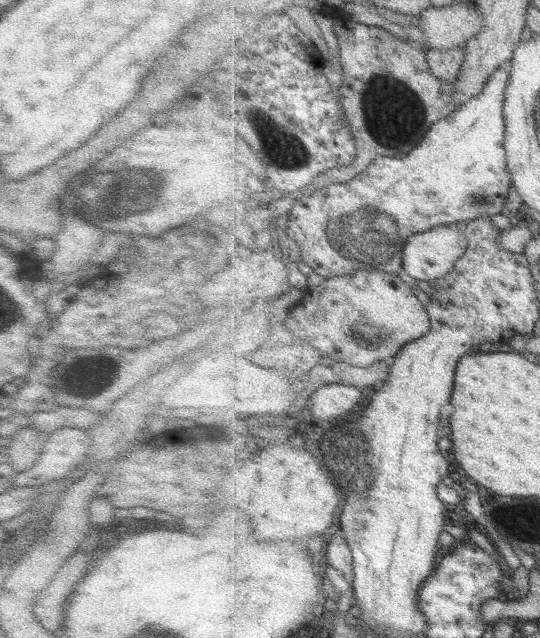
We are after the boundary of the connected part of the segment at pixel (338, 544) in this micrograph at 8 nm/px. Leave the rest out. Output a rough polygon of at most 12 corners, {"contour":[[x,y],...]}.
{"contour":[[342,529],[326,537],[325,562],[352,585],[354,555]]}

